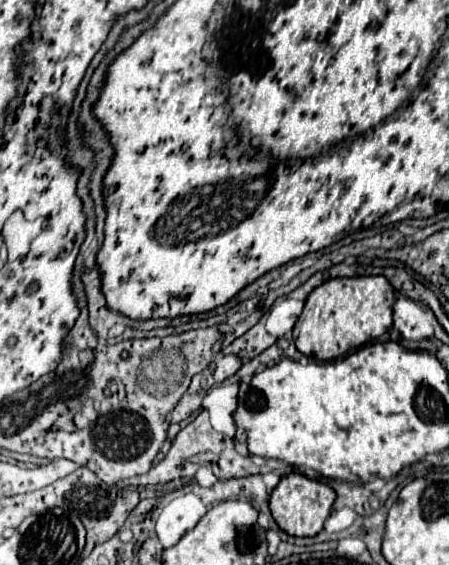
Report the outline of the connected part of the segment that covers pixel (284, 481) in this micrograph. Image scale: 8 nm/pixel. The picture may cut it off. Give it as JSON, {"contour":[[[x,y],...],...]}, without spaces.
{"contour":[[[290,473],[290,475],[282,477],[280,483],[276,485],[276,489],[270,493],[268,507],[270,507],[270,513],[276,521],[276,525],[284,533],[288,533],[292,537],[312,537],[312,535],[322,531],[322,525],[324,525],[326,517],[332,511],[334,497],[336,495],[328,485],[318,483],[314,479],[308,479],[300,473]]]}

